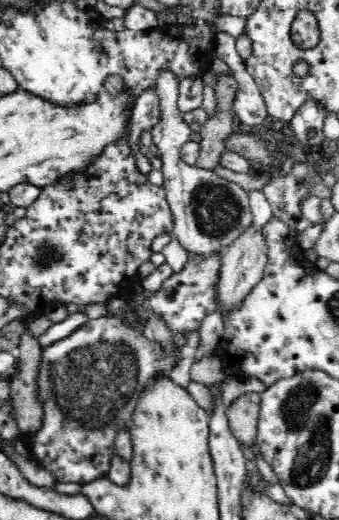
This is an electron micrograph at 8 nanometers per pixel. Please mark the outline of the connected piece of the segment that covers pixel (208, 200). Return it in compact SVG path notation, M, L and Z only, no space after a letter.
M169 64L158 68L154 89L159 97L160 119L151 130L153 144L158 147L161 171L164 174L166 197L174 213L175 237L187 251L221 252L248 224L252 223L252 213L248 204L249 192L243 190L238 184L220 178L212 170L192 167L180 156L182 146L190 141L192 128L184 120L179 109L179 82L181 78L173 71Z

